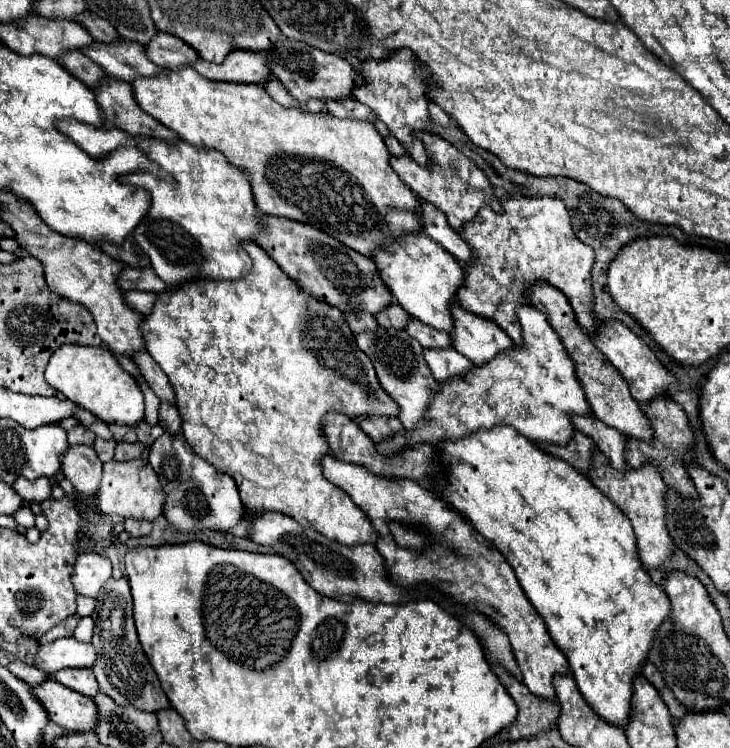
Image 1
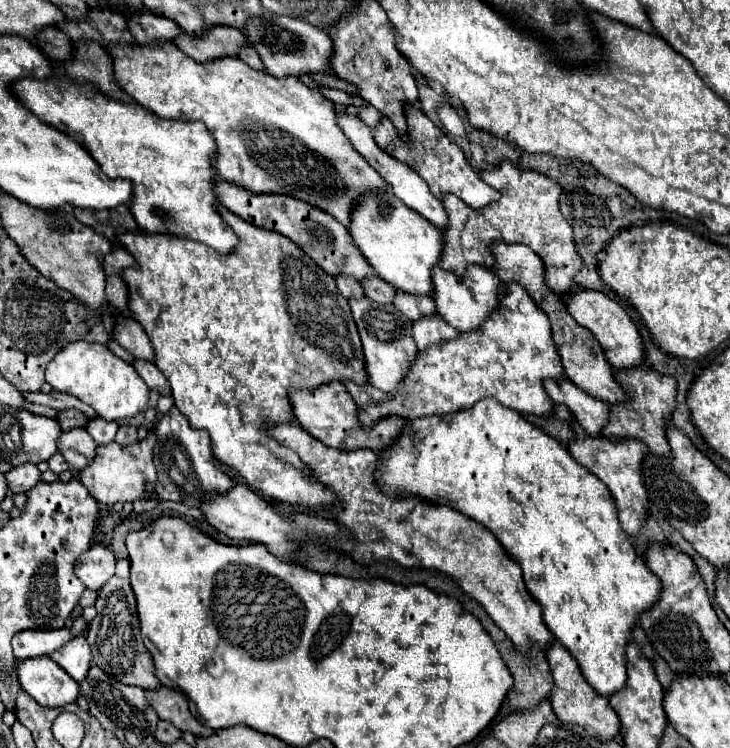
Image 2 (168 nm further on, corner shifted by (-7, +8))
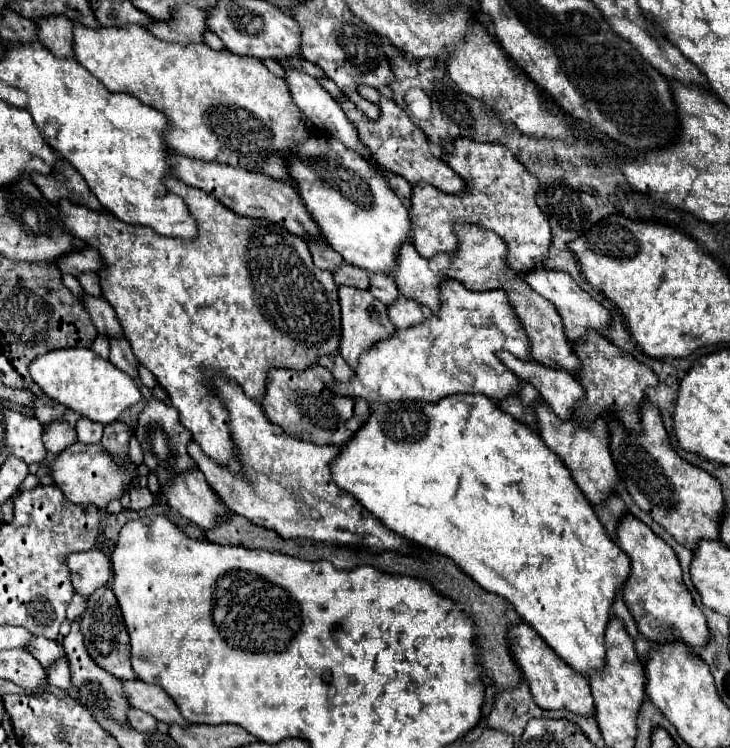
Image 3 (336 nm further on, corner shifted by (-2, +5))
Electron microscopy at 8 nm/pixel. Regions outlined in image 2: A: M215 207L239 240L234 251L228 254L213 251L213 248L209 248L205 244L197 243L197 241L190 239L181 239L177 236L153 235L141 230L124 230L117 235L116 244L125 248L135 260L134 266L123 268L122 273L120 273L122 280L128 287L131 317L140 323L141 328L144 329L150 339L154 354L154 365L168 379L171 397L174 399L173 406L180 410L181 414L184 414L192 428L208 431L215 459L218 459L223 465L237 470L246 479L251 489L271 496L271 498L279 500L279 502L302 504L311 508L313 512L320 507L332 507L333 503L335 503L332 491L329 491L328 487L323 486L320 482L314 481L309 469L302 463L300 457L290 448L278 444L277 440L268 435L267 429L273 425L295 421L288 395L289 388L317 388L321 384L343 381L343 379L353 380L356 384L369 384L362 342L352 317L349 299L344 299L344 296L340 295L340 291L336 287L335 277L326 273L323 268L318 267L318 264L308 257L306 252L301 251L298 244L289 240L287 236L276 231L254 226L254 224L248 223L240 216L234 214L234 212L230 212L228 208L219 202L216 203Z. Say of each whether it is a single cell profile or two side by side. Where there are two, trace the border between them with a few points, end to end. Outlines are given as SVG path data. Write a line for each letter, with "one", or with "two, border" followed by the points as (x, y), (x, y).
A: one

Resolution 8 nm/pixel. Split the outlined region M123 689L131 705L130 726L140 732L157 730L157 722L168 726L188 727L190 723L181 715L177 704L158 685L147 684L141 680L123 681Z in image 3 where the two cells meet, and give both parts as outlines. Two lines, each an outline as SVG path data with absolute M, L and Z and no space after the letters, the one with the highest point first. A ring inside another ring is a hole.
M141 680L123 681L123 689L131 708L140 709L168 726L188 727L190 723L181 715L177 704L158 685L147 684Z
M130 709L130 726L140 732L153 732L157 730L157 719L140 709Z

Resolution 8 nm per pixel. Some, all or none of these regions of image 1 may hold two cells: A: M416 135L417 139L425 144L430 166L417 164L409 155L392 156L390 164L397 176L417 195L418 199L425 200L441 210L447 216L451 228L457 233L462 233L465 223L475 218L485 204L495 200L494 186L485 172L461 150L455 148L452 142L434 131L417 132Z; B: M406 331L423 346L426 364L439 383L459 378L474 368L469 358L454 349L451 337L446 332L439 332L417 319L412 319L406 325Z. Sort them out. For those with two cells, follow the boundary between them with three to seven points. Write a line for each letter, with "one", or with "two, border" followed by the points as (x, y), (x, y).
A: one
B: two, border (453, 348), (438, 348), (424, 349)

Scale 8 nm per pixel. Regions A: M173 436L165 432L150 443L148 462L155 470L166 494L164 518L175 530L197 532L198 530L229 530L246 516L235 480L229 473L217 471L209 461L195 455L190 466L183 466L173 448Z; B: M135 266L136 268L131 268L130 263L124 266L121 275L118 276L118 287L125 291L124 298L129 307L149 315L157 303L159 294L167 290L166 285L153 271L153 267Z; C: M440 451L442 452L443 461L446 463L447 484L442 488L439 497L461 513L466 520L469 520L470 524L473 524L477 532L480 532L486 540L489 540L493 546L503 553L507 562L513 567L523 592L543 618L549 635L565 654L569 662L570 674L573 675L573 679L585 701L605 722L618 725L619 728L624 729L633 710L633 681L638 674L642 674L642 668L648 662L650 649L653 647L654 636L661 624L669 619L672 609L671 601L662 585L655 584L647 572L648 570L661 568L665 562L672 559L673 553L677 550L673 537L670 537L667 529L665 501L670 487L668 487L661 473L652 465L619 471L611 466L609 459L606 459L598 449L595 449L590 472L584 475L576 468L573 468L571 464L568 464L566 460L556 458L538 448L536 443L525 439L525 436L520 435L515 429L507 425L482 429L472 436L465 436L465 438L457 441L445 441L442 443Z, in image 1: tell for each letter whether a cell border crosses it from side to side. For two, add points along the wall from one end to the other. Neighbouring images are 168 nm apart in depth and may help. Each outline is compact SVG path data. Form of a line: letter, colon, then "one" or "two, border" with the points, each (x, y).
A: one
B: two, border (125, 291), (137, 289), (153, 291), (158, 294)
C: two, border (586, 474), (590, 481), (628, 519), (634, 532), (640, 562), (647, 570)

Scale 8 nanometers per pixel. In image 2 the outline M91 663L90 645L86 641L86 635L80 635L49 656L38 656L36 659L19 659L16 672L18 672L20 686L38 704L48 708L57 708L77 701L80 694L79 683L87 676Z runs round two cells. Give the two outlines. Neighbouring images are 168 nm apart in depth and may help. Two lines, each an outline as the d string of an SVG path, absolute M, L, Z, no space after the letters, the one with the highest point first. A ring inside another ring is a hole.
M86 635L76 636L71 643L64 644L59 651L52 652L49 658L64 669L76 682L82 682L92 663L92 651Z
M49 656L19 659L16 672L20 686L41 706L64 707L65 704L76 702L79 697L79 682Z

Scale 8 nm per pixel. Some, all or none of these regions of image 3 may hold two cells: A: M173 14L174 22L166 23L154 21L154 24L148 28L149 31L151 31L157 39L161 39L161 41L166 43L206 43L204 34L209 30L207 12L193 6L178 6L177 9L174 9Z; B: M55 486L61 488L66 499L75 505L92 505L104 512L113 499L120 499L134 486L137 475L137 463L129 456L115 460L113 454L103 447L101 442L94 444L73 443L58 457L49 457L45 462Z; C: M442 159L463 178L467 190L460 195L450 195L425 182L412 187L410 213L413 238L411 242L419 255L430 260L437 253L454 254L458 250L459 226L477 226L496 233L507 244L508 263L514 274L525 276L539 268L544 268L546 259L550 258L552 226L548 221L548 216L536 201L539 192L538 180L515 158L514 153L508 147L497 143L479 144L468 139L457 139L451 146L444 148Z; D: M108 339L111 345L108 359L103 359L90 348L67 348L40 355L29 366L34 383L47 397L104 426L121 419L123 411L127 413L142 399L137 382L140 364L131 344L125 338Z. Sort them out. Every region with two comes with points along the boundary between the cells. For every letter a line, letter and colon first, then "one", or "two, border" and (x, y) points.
A: one
B: one
C: one
D: two, border (107, 360), (110, 360), (121, 370), (136, 379)

